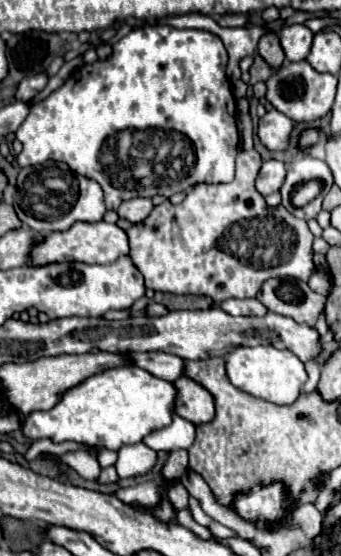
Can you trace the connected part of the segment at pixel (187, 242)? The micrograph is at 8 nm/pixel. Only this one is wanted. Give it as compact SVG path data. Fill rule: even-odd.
M240 150L236 156L236 178L230 184L198 184L178 206L166 200L160 206L154 206L144 222L138 222L128 230L130 258L144 276L146 288L168 294L204 294L220 304L226 298L256 298L258 288L262 288L270 276L290 276L292 280L308 282L316 272L312 262L314 236L308 230L306 220L298 220L282 206L270 208L266 204L264 196L254 188L260 168L262 158L256 150ZM252 264L274 266L258 270Z

